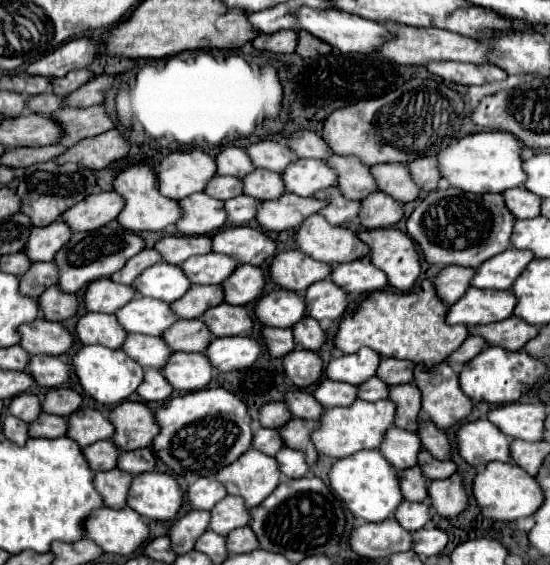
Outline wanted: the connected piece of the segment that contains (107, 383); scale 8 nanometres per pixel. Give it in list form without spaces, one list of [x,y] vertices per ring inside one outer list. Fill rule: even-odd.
[[[82,346],[82,350],[74,356],[72,364],[84,392],[88,392],[100,404],[108,404],[108,406],[114,406],[126,400],[144,380],[144,372],[138,362],[130,360],[126,352],[112,350],[106,346]]]

